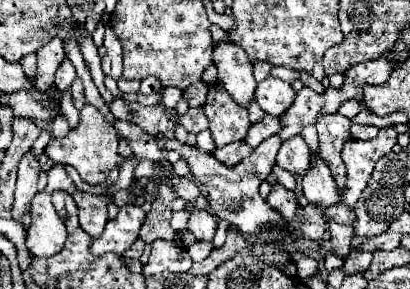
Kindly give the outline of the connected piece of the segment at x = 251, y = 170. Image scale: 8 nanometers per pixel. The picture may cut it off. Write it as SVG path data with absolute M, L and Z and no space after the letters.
M157 134L157 142L159 142L161 150L175 150L185 158L193 180L197 180L201 184L201 188L207 192L211 210L219 218L237 226L241 234L255 234L255 230L261 230L263 226L271 226L271 228L277 228L277 226L283 226L283 224L289 226L289 222L259 196L259 184L271 174L271 168L275 164L275 156L277 156L279 146L281 146L279 138L271 136L271 138L263 140L251 152L249 158L239 162L239 166L225 166L211 152L205 152L199 146L181 144L177 138L167 138L163 134Z

